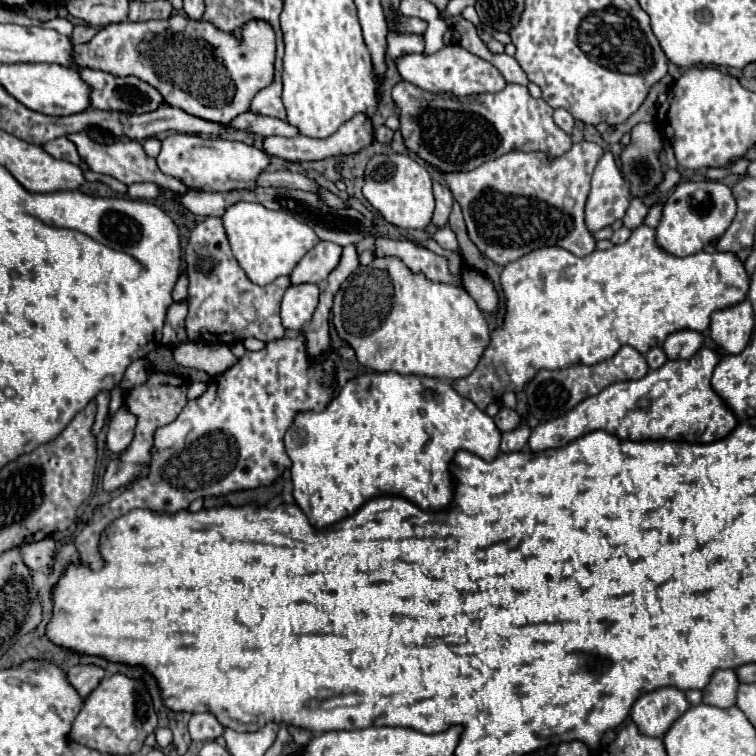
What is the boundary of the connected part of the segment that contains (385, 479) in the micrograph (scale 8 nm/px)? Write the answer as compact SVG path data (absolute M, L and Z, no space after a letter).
M385 372L385 374L359 374L351 378L339 394L331 400L331 404L323 412L299 412L293 418L293 424L285 432L285 450L287 456L291 458L291 480L293 483L293 496L299 508L303 508L305 516L311 520L313 528L325 528L329 524L335 524L351 514L355 514L369 498L381 496L381 494L395 494L411 500L413 504L419 504L423 510L439 510L445 508L451 502L451 474L449 474L449 462L451 456L457 450L467 450L483 460L493 460L499 454L499 442L501 442L501 430L495 426L493 418L487 416L483 410L479 410L471 400L455 392L455 388L439 378L429 378L429 376L401 376L397 372Z

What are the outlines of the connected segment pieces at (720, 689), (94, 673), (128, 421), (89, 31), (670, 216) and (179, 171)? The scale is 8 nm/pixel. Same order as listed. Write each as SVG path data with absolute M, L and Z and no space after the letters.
M717 670L711 676L709 686L703 688L703 702L717 708L731 708L735 706L737 686L739 686L739 680L735 670Z
M73 666L67 670L67 680L81 698L87 698L103 678L105 672L95 666Z
M125 406L119 408L119 412L113 416L109 422L109 432L107 432L107 448L113 454L123 452L131 440L133 440L133 430L135 430L135 416L131 416Z
M75 24L75 30L71 34L71 38L77 42L77 44L85 44L89 42L99 30L97 28L91 28L91 26L83 26L83 24Z
M703 180L703 182L681 182L669 194L663 206L663 218L657 226L657 244L665 248L665 252L673 256L689 256L709 242L721 238L727 228L731 226L737 214L737 204L731 194L731 188L717 180Z
M173 134L161 142L161 152L157 156L157 166L163 174L181 180L187 188L195 188L197 192L231 192L231 190L255 190L257 178L271 164L267 152L229 140L207 140L197 134Z

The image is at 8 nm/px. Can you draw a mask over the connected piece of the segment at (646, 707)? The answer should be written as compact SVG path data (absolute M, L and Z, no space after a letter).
M663 686L659 690L647 692L637 698L631 708L631 718L643 736L661 738L671 724L683 716L689 708L685 692L673 686Z

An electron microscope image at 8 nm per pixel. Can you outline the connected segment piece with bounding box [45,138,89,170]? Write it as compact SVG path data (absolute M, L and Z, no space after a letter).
M55 138L55 140L47 142L47 144L45 144L45 152L47 152L47 154L51 154L53 158L67 160L67 162L77 164L77 166L79 166L79 168L83 168L83 170L89 170L89 168L87 168L87 164L85 164L85 160L79 156L79 152L77 152L75 144L71 144L67 138Z

